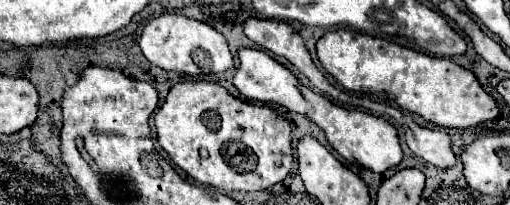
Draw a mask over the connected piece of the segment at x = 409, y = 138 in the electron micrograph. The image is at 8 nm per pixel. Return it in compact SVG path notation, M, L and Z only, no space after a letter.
M400 112L394 114L394 118L400 126L404 126L406 144L418 158L424 158L438 168L450 168L456 164L454 152L450 148L450 136L446 134L446 130L422 128L410 116L404 116Z

